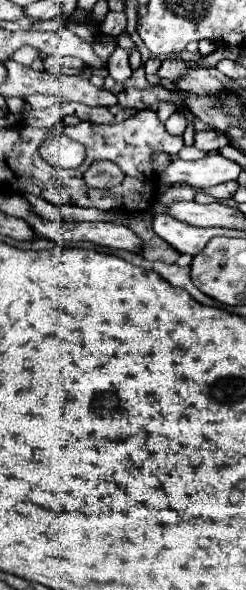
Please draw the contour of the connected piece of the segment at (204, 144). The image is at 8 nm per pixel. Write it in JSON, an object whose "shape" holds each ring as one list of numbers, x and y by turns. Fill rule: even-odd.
{"shape":[[213,128,195,132,195,146,197,146,199,150,217,152,219,148,223,148,223,146,227,146,227,144,229,144,227,136,221,136,221,132,217,132,217,130,213,130]]}

